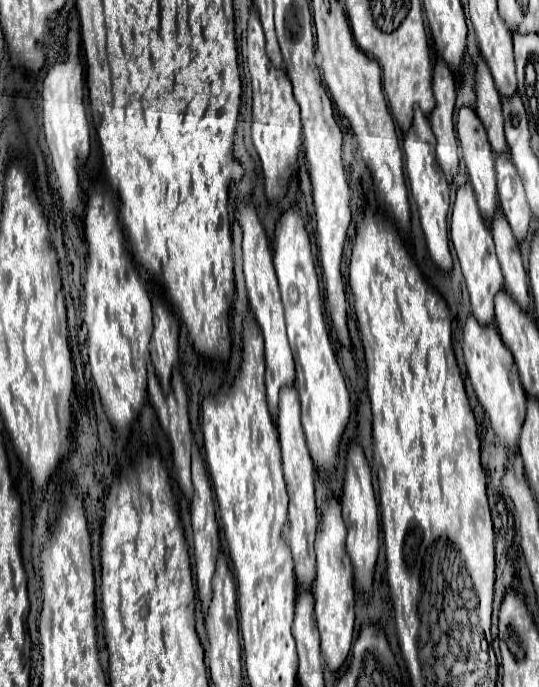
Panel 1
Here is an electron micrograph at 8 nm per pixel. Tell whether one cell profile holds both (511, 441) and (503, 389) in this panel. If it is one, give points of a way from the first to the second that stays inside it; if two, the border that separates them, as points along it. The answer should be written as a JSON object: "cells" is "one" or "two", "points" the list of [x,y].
{"cells":"one","points":[[508,401]]}

